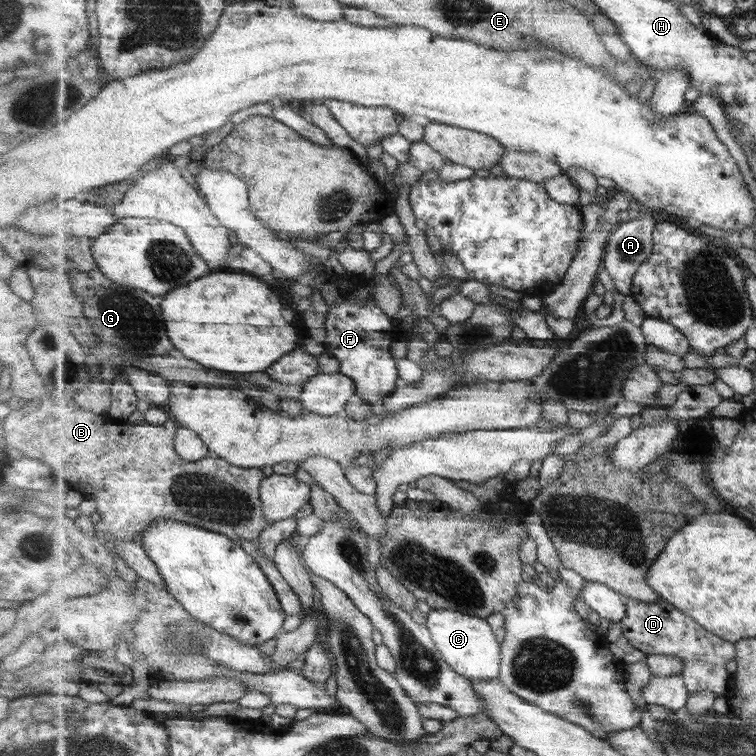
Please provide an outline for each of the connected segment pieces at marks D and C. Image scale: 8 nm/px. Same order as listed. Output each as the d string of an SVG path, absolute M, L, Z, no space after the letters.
M625 596L628 616L621 620L623 637L632 647L646 655L664 655L676 657L685 661L682 677L690 692L710 690L718 695L729 695L729 685L732 679L727 672L727 662L737 657L736 643L708 632L691 616L679 611L665 600L657 602L637 601Z
M437 608L428 614L426 626L432 633L442 658L459 674L466 676L471 682L500 676L502 642L497 640L491 624L486 619L447 608Z

